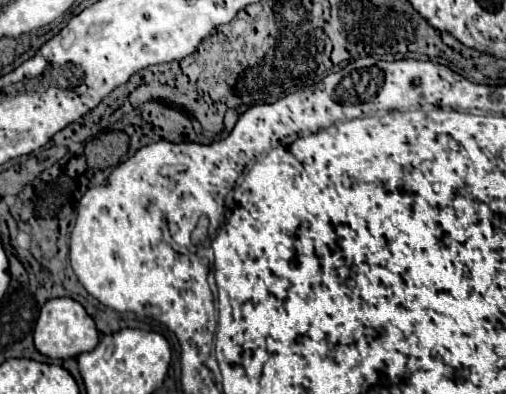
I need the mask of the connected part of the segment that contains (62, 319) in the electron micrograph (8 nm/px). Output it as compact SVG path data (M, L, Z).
M58 297L44 303L40 309L36 329L34 329L34 345L36 349L50 357L50 359L70 359L84 351L92 351L98 345L100 333L92 321L92 317L84 311L84 307L70 299L70 297Z

